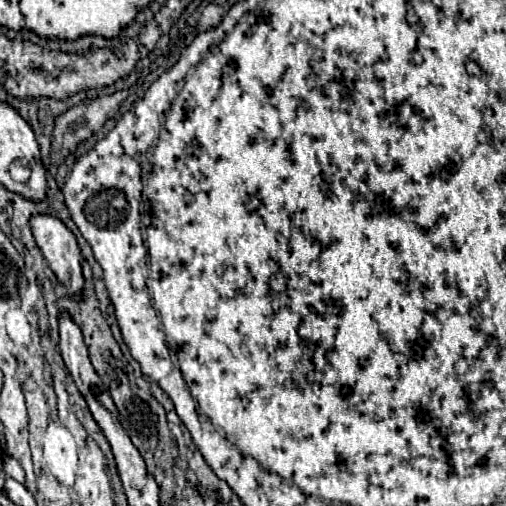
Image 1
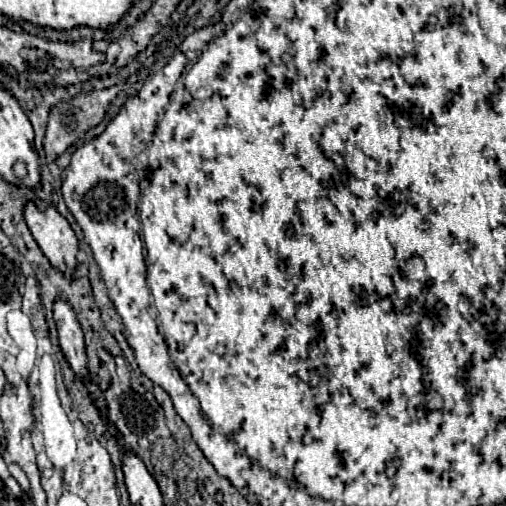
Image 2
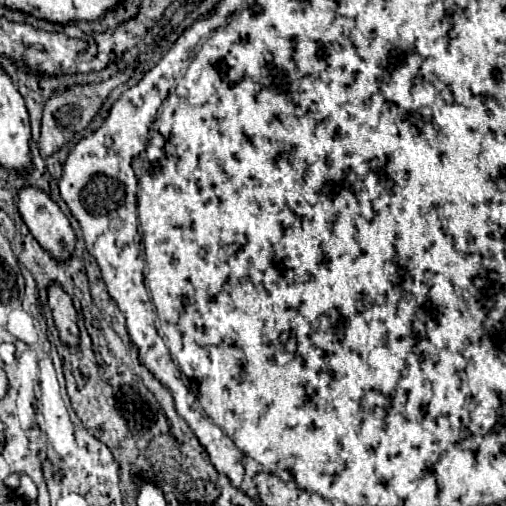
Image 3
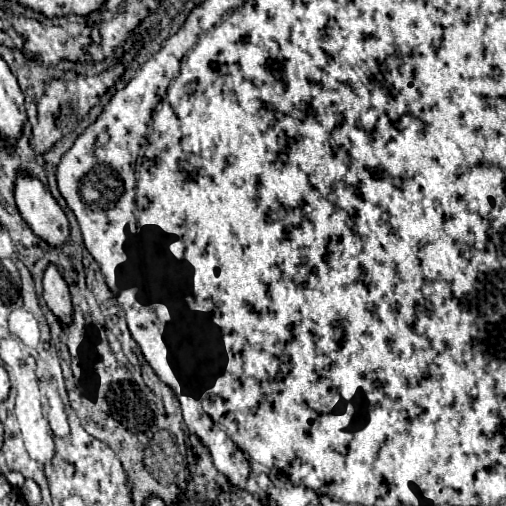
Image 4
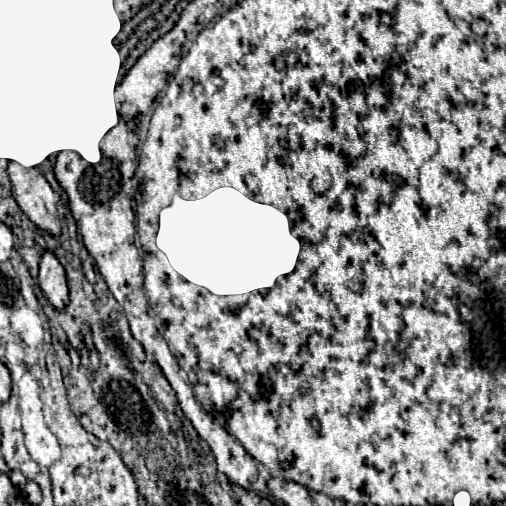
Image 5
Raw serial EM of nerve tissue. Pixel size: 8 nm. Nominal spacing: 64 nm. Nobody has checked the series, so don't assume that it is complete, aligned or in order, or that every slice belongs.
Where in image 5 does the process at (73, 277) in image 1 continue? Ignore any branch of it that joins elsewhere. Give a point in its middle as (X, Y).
(38, 200)

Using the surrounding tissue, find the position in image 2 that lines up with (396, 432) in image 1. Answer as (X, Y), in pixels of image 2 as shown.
(396, 432)

